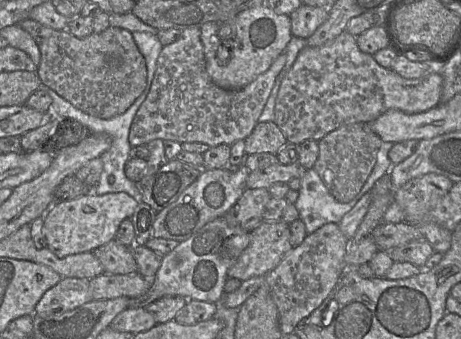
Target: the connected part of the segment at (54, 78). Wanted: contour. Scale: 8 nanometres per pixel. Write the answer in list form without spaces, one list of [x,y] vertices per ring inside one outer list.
[[[25,19],[19,26],[28,32],[40,50],[37,74],[41,83],[54,90],[77,109],[100,119],[110,119],[123,114],[142,94],[147,81],[146,61],[133,39],[132,32],[109,26],[101,33],[93,32],[79,39],[66,30],[54,30],[32,19]]]

